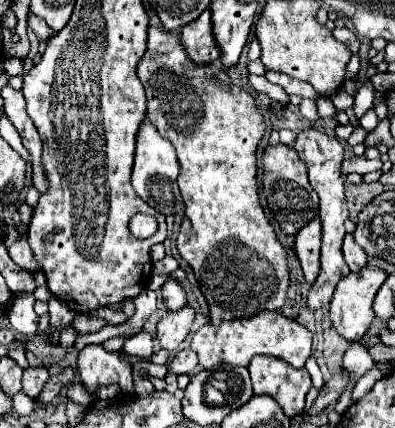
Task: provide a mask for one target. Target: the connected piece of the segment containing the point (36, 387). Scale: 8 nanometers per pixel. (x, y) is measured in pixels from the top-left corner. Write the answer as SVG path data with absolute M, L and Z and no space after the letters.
M43 366L25 370L25 374L23 374L23 392L25 392L29 398L35 400L35 398L43 392L47 380L49 380L49 372L47 372L47 368L43 368Z

